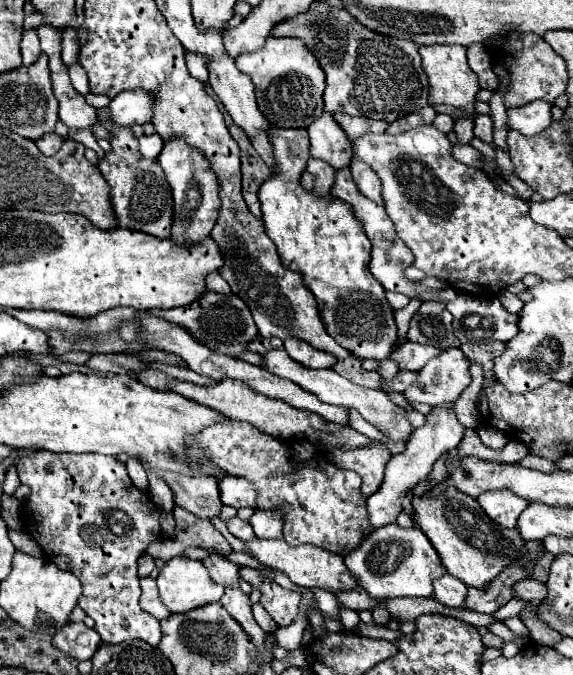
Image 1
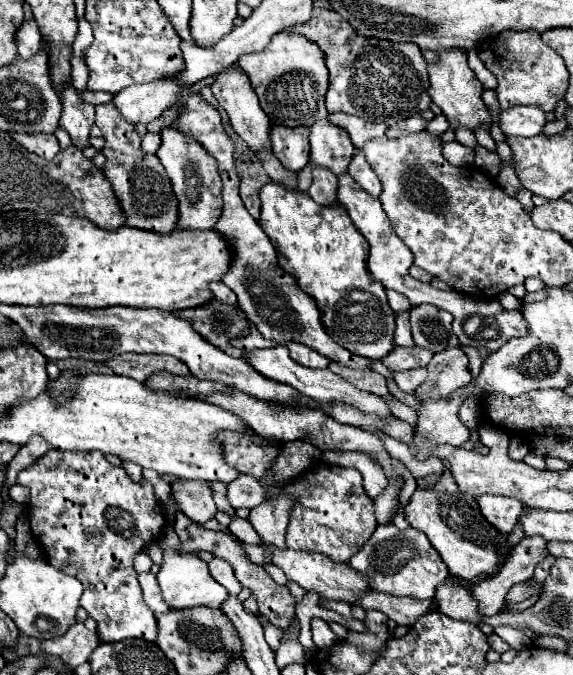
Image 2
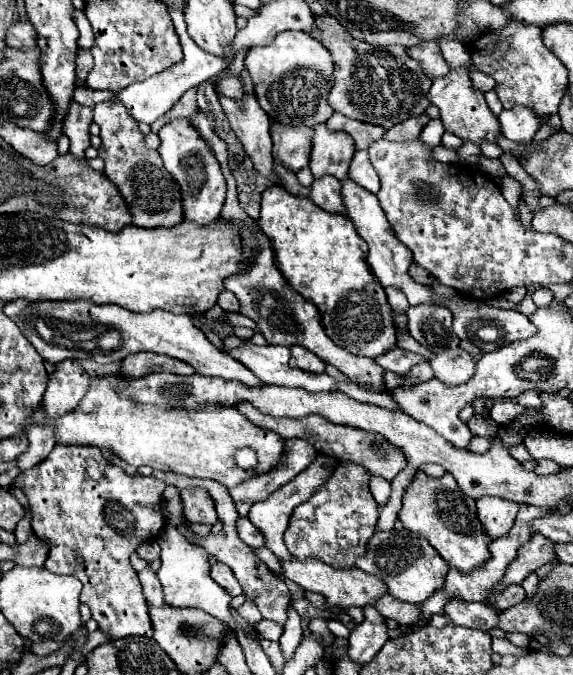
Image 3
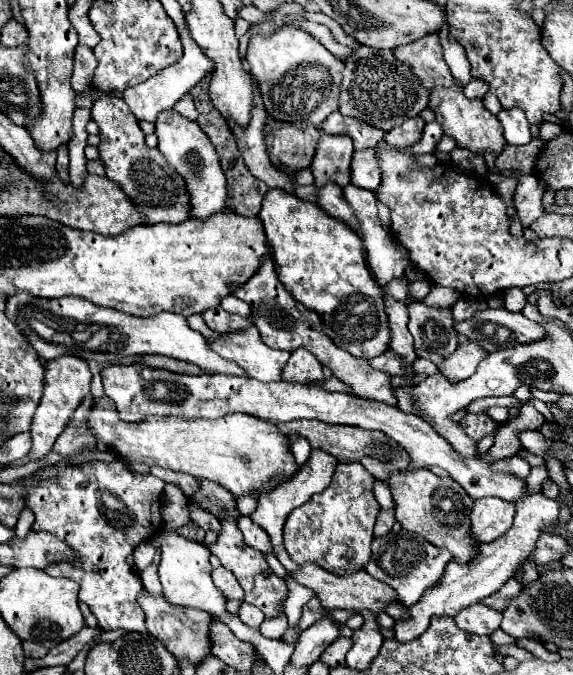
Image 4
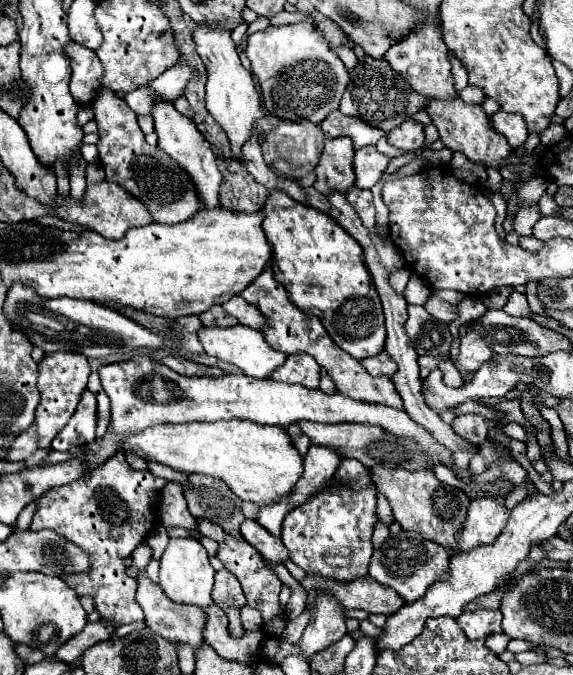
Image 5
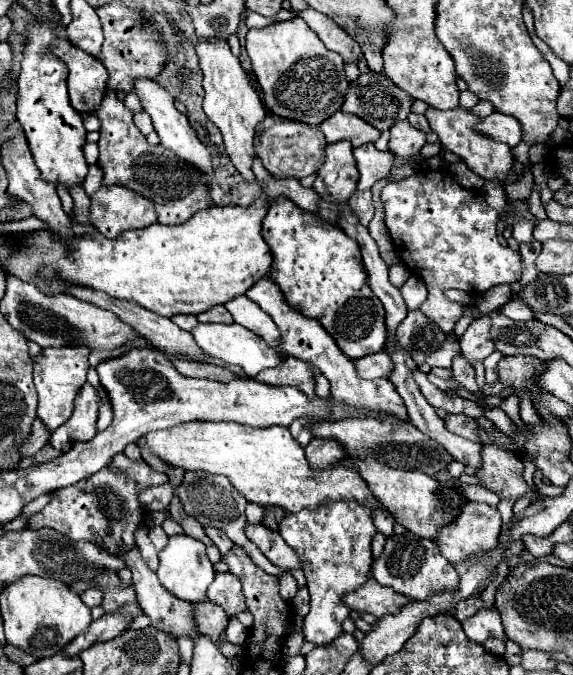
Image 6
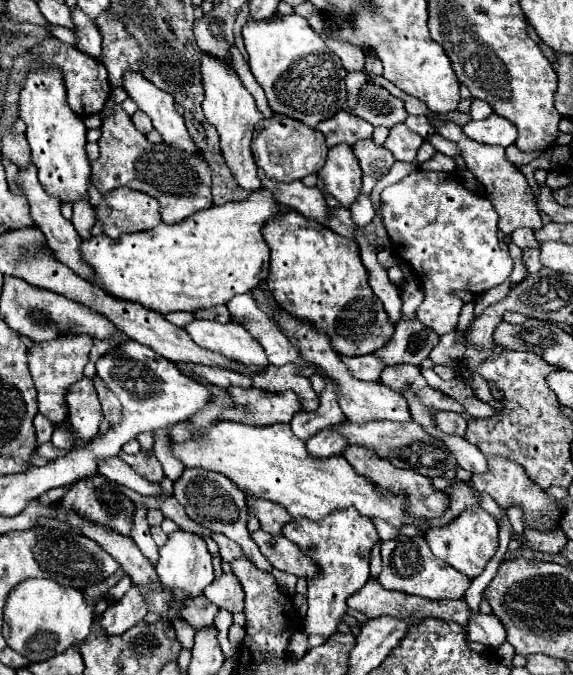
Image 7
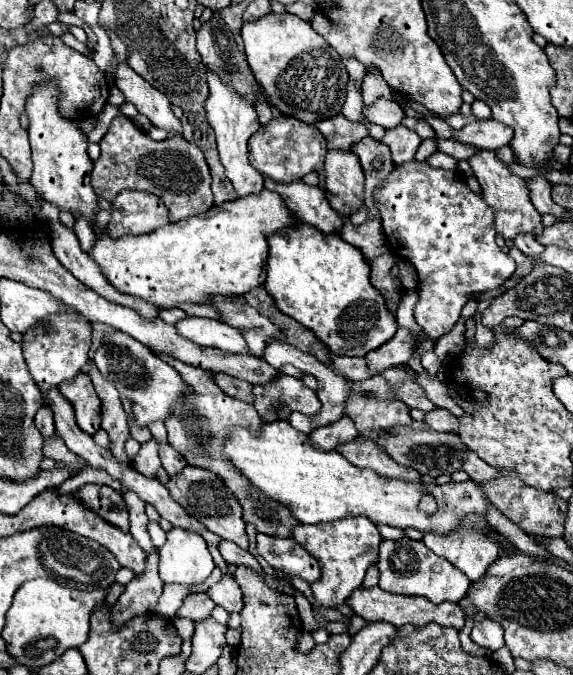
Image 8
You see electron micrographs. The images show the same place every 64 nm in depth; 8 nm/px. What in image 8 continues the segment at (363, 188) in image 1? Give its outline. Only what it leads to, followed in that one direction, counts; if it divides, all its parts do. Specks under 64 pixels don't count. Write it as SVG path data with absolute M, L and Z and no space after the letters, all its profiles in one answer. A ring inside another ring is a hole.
M366 136L358 144L352 146L352 152L360 158L360 164L364 168L365 186L364 186L364 203L368 204L369 217L380 218L379 210L373 202L374 188L392 172L394 164L388 152L388 146L382 142L376 142L374 138Z

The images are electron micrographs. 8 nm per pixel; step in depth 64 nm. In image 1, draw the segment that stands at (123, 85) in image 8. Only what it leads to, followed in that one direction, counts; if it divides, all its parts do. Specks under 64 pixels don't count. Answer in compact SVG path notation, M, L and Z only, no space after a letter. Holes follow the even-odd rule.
M178 138L164 144L164 150L158 156L158 162L166 174L166 180L172 188L172 198L174 198L174 222L172 222L170 240L182 246L202 244L210 236L210 230L216 224L216 216L218 216L220 200L218 200L216 174L210 170L210 164L200 150L186 146Z

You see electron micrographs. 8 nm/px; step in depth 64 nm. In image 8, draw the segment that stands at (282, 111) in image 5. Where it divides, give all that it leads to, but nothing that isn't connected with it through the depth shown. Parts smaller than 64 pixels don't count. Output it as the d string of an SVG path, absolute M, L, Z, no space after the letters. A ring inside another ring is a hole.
M268 14L254 22L244 22L242 26L242 40L248 56L248 64L254 72L256 82L262 86L264 94L268 96L268 102L282 114L288 114L296 120L302 120L306 124L316 124L320 120L332 118L340 114L342 104L346 100L346 82L348 72L342 66L340 54L310 26L310 22L304 22L302 18L294 14Z

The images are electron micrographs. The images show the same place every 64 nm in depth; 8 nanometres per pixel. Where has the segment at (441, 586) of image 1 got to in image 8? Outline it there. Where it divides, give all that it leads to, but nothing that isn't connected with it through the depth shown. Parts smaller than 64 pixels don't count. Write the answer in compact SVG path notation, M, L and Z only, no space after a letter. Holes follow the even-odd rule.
M484 618L484 620L476 622L474 628L472 628L470 638L472 638L478 646L484 646L484 648L488 648L488 650L492 650L492 652L496 652L498 648L504 646L504 630L502 630L500 624L496 624L496 622L490 620L490 618Z

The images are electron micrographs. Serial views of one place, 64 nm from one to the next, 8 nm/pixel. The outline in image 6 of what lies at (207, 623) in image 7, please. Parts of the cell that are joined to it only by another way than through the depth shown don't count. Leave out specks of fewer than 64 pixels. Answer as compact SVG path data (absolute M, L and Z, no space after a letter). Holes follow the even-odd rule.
M202 602L202 604L194 604L196 606L196 626L198 632L202 636L208 636L218 648L222 646L220 636L224 634L226 626L228 626L228 616L226 612L212 604L212 602Z

